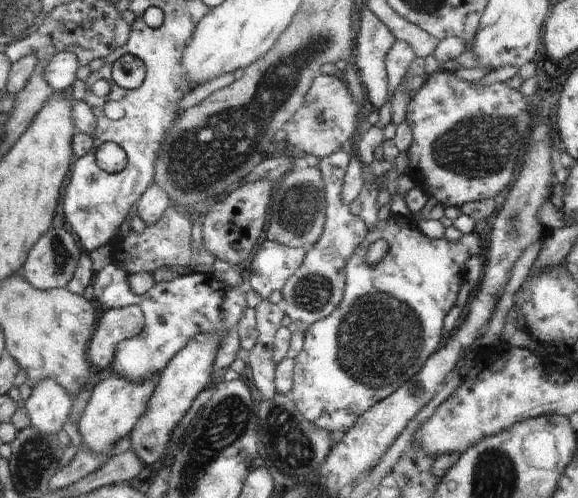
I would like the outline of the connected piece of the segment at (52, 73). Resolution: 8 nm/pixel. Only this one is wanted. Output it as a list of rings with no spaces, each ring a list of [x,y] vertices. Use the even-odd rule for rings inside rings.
[[[61,52],[47,61],[43,78],[45,82],[49,82],[53,90],[64,93],[70,90],[71,85],[77,79],[75,75],[77,68],[79,68],[77,56],[72,52]]]

